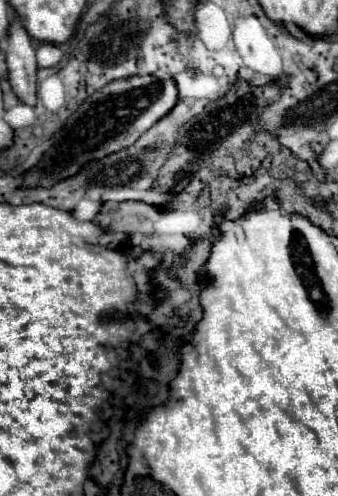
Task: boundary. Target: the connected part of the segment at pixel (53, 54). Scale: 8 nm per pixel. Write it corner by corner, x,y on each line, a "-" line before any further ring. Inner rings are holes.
42,44
38,50
36,50
36,60
38,60
38,66
40,68
50,68
50,66
58,66
60,60
62,60
62,50
54,44

